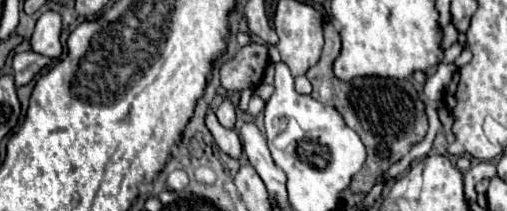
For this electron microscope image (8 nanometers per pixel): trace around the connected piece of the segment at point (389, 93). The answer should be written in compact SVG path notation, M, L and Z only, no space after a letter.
M325 23L325 47L319 63L307 71L307 79L313 83L313 99L319 101L319 85L329 79L333 87L333 95L325 101L325 105L331 105L341 113L345 123L361 137L363 145L367 147L367 159L363 169L353 177L351 191L353 193L367 193L375 179L387 171L393 163L397 163L401 157L409 153L409 149L419 143L427 133L427 115L425 115L425 103L419 99L419 93L415 91L411 79L381 79L381 77L359 77L349 83L341 83L333 77L333 61L337 59L341 49L339 31L333 27L333 23Z

